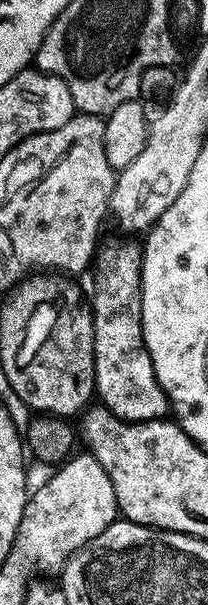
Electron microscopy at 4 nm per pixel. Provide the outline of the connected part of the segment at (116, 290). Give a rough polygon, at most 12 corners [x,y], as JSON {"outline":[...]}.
{"outline":[[142,249],[94,257],[94,371],[99,400],[124,421],[159,421],[140,310]]}

